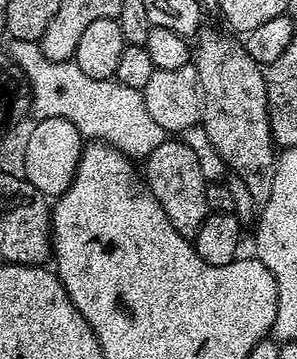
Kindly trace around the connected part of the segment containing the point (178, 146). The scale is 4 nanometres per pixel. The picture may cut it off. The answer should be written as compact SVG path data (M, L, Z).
M166 140L162 144L158 144L158 148L154 148L154 152L150 152L150 156L143 159L142 177L148 184L148 191L158 200L162 212L166 212L166 220L170 220L170 224L174 224L174 228L178 228L178 232L183 238L195 239L198 228L202 228L210 211L206 204L206 188L209 183L202 176L202 168L198 164L198 156L194 156L194 148L187 146L183 140L176 140L176 142Z

